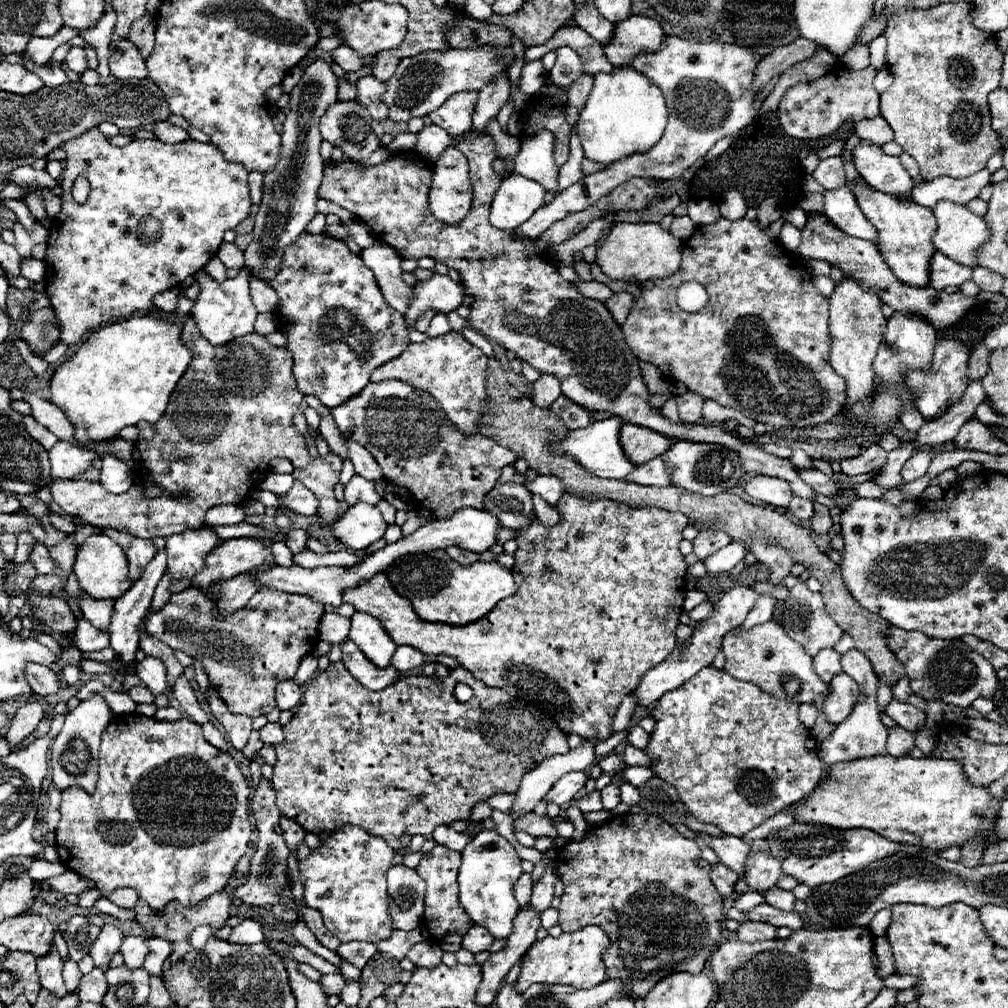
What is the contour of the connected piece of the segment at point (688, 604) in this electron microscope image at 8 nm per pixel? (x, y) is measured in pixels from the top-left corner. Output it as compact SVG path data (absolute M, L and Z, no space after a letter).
M697 589L688 590L688 592L686 592L686 600L684 600L682 608L685 612L689 612L694 607L707 600L708 597L705 592L702 592Z

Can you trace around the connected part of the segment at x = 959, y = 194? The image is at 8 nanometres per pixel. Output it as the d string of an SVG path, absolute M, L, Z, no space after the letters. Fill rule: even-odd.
M984 168L968 178L934 178L932 182L922 182L914 186L912 200L924 208L934 210L940 200L950 200L956 204L966 204L976 198L978 192L990 182L990 170Z

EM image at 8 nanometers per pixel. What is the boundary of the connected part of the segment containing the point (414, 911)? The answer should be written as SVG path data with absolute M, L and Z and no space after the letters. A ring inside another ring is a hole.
M396 864L388 872L388 906L398 930L416 930L422 924L426 882L414 868Z

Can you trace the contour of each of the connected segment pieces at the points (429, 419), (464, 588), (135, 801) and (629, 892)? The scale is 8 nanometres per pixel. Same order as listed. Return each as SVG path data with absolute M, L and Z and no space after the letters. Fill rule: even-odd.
M388 380L378 384L370 382L358 396L354 396L354 400L348 400L346 404L334 408L332 416L344 436L358 440L358 444L362 444L374 456L388 482L406 488L408 494L416 500L416 504L420 504L420 508L430 510L438 518L450 518L456 510L466 506L480 510L486 492L494 488L502 468L516 462L516 454L510 448L504 448L480 434L460 432L428 392L422 392L400 380Z
M444 550L404 556L404 560L398 560L398 564L394 564L392 570L386 572L386 576L390 578L390 582L394 582L396 592L412 602L416 614L422 620L446 622L454 626L480 620L482 616L486 616L486 612L490 612L490 608L494 608L498 600L508 598L516 592L512 572L502 568L500 564L474 562L462 566L452 560Z
M120 714L114 716L108 724L108 728L102 734L102 744L100 744L100 780L98 786L94 790L94 794L84 792L82 788L66 788L62 792L62 806L60 806L60 824L56 828L56 850L60 856L60 862L76 872L82 878L88 878L96 884L98 892L102 896L108 896L110 892L114 892L116 888L132 888L136 890L138 898L144 900L152 910L160 912L166 908L168 902L178 900L182 906L194 906L200 900L204 900L206 896L212 896L214 892L222 890L232 872L236 862L244 856L248 842L250 842L250 822L248 822L248 782L242 774L242 770L238 768L238 764L234 762L234 758L226 752L220 752L218 748L214 748L204 736L202 736L202 726L190 720L176 720L176 722L158 722L154 718L146 718L140 714Z
M628 812L614 816L606 824L594 826L580 842L570 840L558 848L554 868L564 882L558 908L562 930L576 932L588 924L600 926L612 942L604 956L608 978L626 980L638 992L638 998L674 972L702 972L708 956L716 950L722 932L720 922L724 920L724 900L710 880L710 864L702 858L698 844L684 838L668 822L650 814Z

